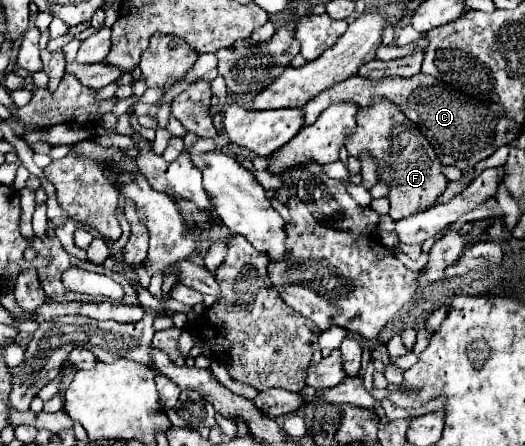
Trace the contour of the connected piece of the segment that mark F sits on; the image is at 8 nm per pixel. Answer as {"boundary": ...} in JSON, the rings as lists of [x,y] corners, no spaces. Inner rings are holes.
{"boundary":[[[373,98],[369,106],[359,108],[355,120],[357,126],[347,136],[345,148],[351,156],[359,158],[359,154],[367,150],[379,160],[377,178],[391,186],[389,216],[401,220],[403,216],[415,214],[419,208],[433,206],[437,196],[447,188],[447,178],[441,174],[441,162],[419,128],[407,120],[395,102],[387,98]]]}

